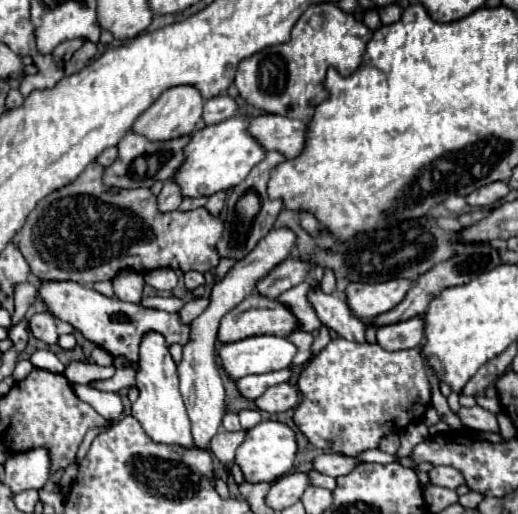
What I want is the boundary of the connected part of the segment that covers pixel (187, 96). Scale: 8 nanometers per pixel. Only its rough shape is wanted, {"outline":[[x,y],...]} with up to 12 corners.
{"outline":[[191,85],[167,89],[131,131],[149,141],[191,135],[203,97]]}

